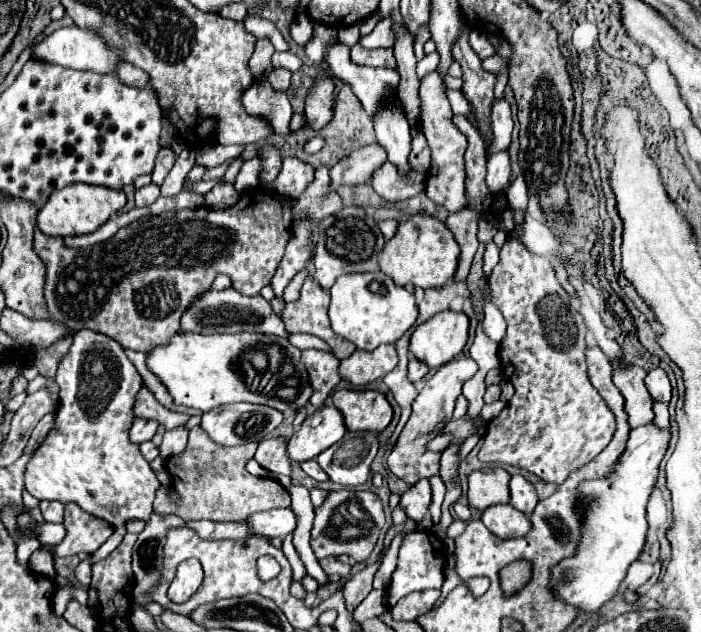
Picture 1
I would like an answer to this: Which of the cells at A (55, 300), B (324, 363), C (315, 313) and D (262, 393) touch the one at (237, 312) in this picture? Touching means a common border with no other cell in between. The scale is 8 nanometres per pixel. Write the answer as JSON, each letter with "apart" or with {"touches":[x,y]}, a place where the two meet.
{"A":{"touches":[188,306]},"B":"apart","C":{"touches":[284,325]},"D":{"touches":[234,333]}}

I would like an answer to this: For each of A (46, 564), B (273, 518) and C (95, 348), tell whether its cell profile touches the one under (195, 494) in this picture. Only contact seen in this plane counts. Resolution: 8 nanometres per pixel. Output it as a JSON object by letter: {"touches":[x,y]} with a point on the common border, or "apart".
{"A":"apart","B":{"touches":[267,510]},"C":{"touches":[154,498]}}

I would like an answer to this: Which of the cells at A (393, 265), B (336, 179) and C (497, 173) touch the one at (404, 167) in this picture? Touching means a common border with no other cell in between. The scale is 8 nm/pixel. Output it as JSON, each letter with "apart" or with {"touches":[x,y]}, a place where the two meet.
{"A":"apart","B":{"touches":[383,149]},"C":"apart"}

